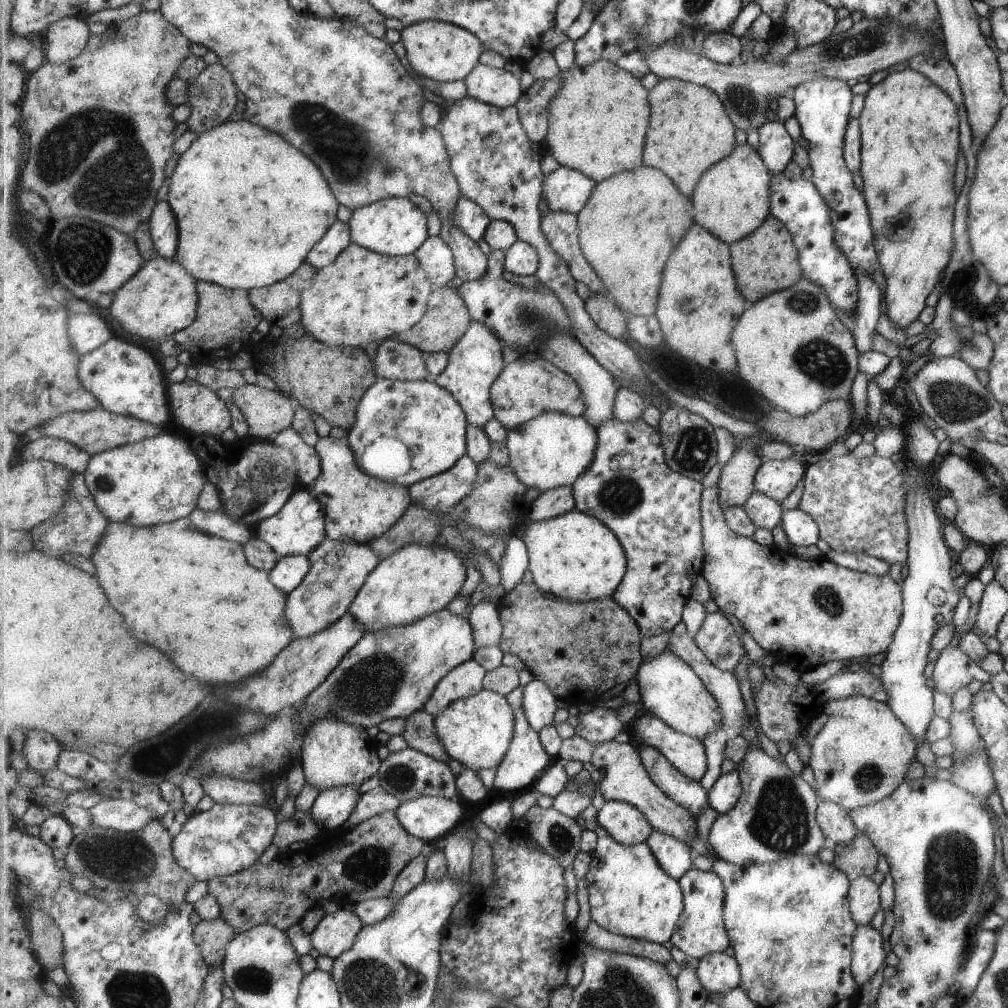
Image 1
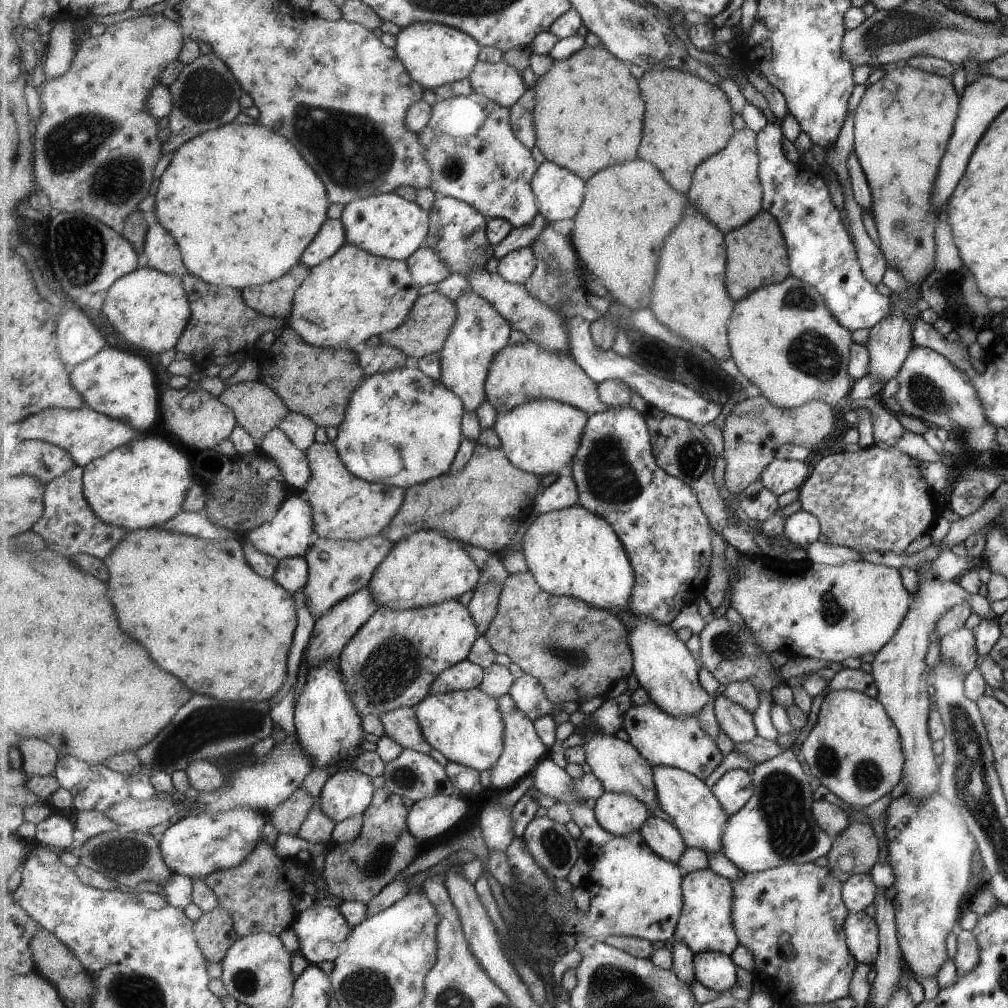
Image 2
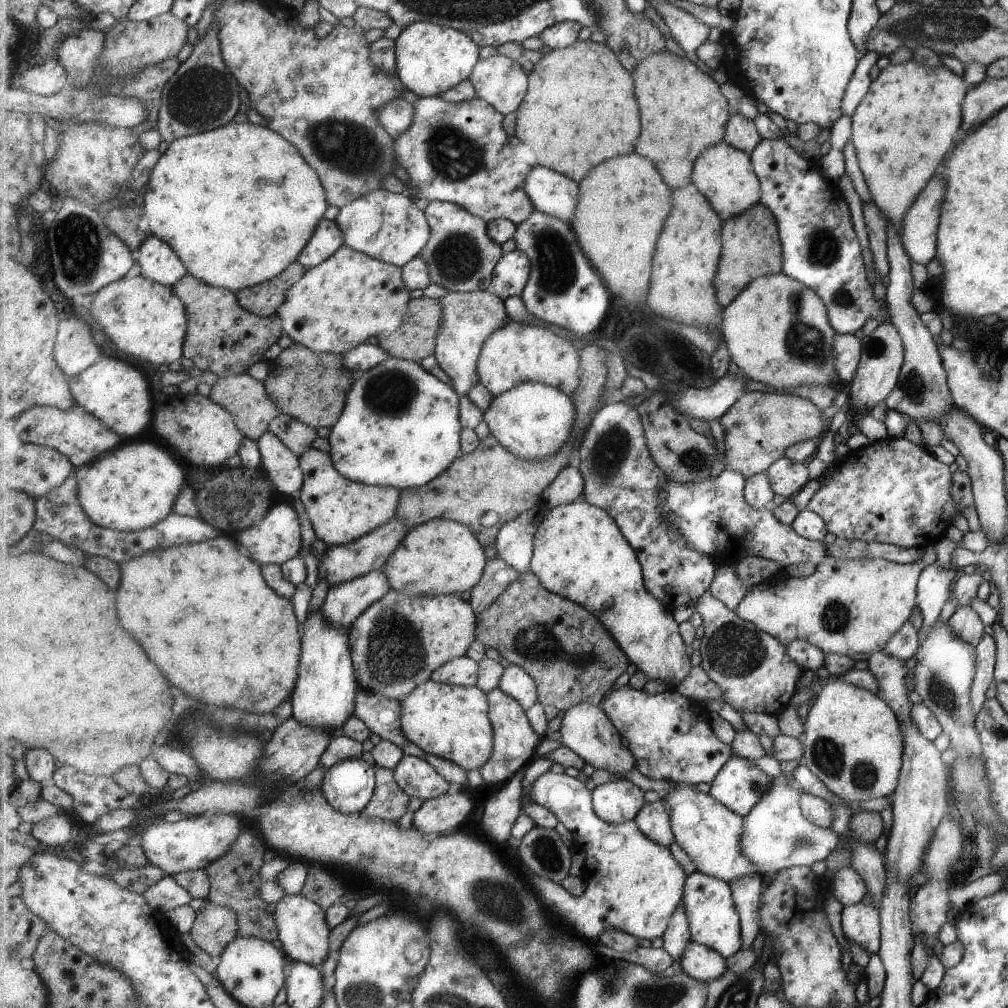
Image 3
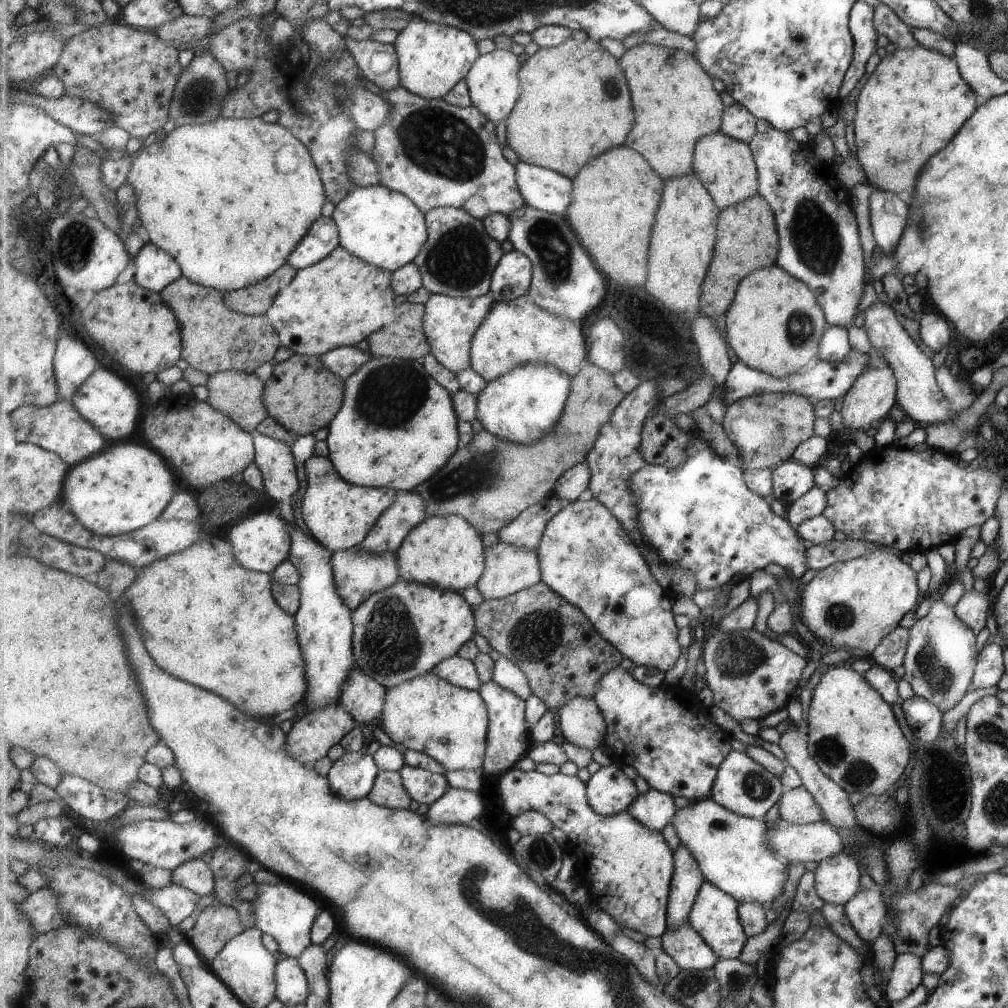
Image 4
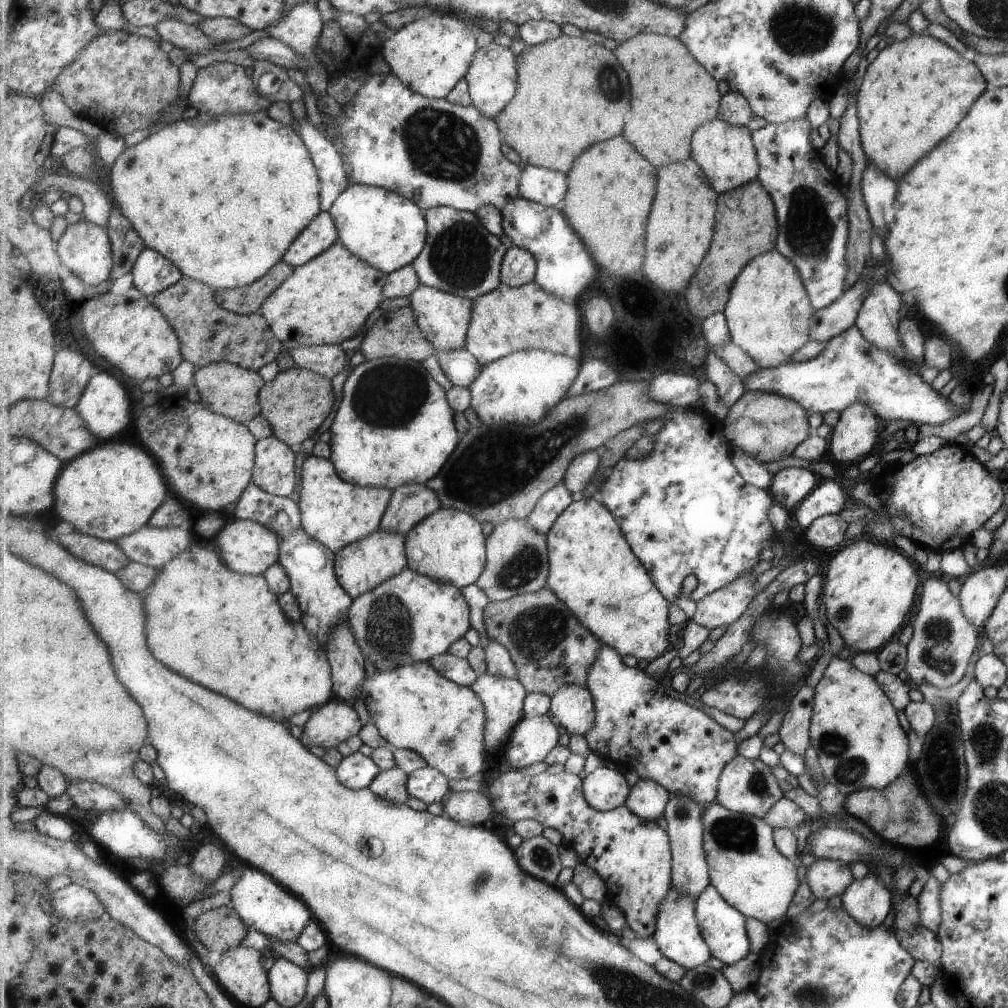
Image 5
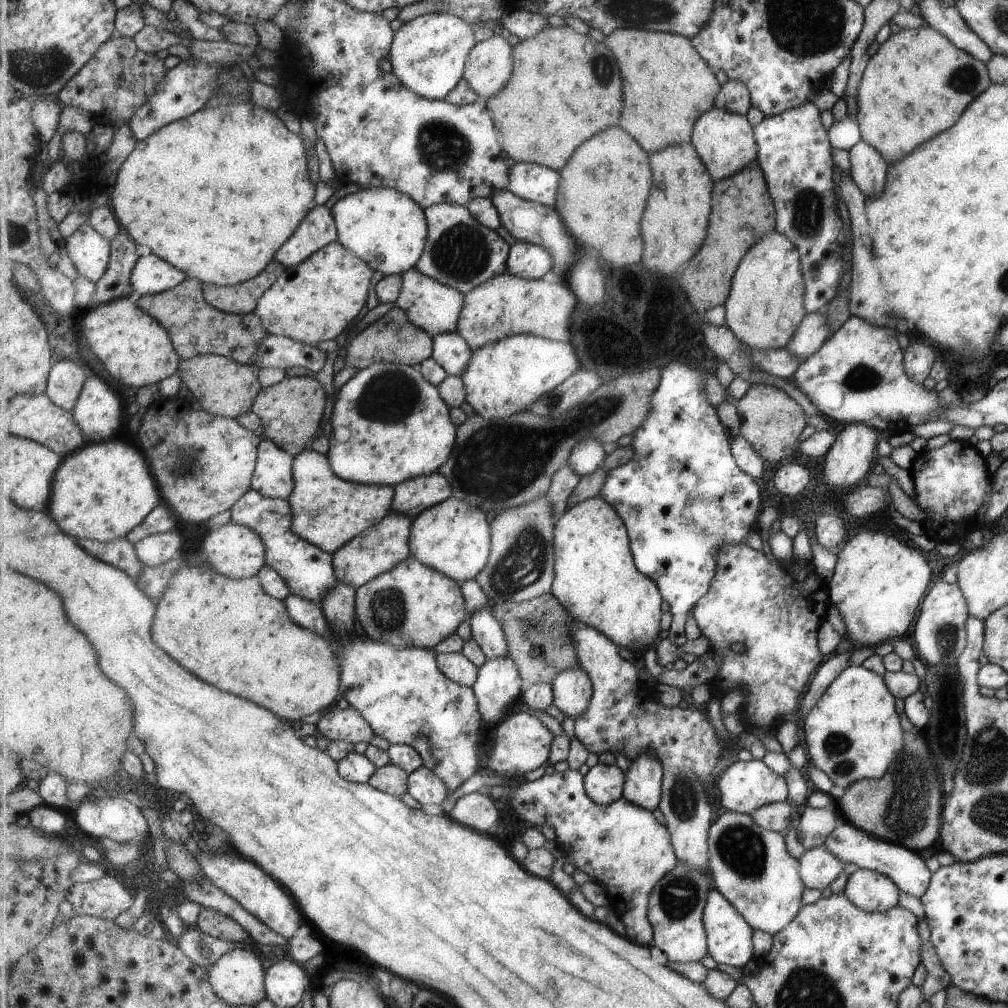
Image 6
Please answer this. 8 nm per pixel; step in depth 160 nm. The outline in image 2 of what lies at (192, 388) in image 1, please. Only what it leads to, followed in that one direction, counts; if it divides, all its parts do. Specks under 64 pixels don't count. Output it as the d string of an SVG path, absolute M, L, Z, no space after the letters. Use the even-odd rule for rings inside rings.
M169 386L169 390L163 393L161 408L163 408L163 418L167 424L167 430L177 436L185 446L197 448L197 450L207 450L207 448L214 450L223 438L227 438L234 431L238 425L238 420L234 410L227 406L219 397L213 396L202 388L199 388L196 393L200 396L200 405L195 410L185 410L181 406L181 390L175 390Z

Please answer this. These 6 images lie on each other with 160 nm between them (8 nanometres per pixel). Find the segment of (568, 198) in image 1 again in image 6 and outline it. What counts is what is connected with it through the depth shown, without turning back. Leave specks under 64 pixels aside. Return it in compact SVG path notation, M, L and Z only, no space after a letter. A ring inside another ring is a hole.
M516 162L510 168L508 190L524 200L556 207L561 183L559 171L535 163Z

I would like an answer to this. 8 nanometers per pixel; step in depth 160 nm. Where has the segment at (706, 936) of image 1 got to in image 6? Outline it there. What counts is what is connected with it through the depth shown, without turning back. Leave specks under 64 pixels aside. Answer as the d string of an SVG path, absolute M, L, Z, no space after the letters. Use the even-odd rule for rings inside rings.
M715 888L709 892L704 924L708 937L708 950L718 964L742 969L747 962L755 960L755 930L747 923L742 913Z

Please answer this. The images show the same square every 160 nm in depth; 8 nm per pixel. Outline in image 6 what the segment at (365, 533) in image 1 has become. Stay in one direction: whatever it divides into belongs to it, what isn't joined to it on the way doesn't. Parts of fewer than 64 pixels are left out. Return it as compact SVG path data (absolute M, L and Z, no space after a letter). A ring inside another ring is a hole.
M311 448L297 455L294 460L294 478L296 487L293 494L288 498L292 506L292 528L295 534L308 540L316 547L335 554L342 546L350 540L361 536L363 531L380 523L392 510L392 504L396 495L396 488L387 485L368 485L343 480L334 473L330 465L330 457L327 454L319 454Z

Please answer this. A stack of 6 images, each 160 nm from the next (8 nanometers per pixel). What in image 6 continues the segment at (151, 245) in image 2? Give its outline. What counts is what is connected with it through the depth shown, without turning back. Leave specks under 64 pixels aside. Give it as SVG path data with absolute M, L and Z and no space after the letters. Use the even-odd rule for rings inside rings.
M153 252L140 257L132 274L132 293L136 297L156 295L189 278L183 269Z

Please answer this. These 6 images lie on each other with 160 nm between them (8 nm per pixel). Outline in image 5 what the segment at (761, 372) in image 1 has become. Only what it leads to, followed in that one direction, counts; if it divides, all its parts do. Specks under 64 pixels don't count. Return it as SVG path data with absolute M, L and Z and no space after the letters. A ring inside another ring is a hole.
M777 249L756 256L744 269L730 294L725 316L732 340L743 347L762 368L778 367L790 362L809 340L810 318L814 307L794 262Z

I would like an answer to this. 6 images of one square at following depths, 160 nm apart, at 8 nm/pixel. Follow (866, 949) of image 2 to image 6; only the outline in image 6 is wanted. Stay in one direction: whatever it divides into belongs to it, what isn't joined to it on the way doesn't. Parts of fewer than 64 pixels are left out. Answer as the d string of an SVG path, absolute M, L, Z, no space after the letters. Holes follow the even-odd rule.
M857 868L848 876L843 893L856 908L884 912L899 904L898 886L882 873Z

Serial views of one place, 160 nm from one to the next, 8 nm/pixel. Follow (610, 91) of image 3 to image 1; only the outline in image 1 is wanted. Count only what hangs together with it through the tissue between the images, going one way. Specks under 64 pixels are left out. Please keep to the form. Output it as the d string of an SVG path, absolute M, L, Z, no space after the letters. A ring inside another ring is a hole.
M597 60L590 67L575 64L563 70L561 78L563 88L549 104L549 133L545 139L557 162L583 172L595 182L623 170L643 168L651 104L649 90L641 80L609 60Z

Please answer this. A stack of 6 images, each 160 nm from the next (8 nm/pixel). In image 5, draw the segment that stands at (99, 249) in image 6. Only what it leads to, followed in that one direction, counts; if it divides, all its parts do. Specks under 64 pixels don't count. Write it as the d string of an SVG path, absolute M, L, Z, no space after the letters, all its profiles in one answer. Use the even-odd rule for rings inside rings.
M83 220L68 225L67 230L58 240L58 254L65 271L72 271L90 286L109 281L114 268L114 257L110 234L106 228Z

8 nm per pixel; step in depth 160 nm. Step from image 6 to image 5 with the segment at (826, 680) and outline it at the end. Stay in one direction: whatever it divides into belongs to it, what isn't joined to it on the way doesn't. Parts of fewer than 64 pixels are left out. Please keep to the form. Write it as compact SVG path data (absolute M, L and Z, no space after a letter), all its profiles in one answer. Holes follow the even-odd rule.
M804 685L792 698L779 730L781 741L787 750L802 758L809 745L812 699L813 688Z

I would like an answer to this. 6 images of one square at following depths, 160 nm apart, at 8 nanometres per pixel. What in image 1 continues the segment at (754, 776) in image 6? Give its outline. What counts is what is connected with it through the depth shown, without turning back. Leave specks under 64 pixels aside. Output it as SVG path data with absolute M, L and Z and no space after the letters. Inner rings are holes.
M736 769L721 775L709 792L710 807L718 814L727 815L737 807L744 794L740 771Z

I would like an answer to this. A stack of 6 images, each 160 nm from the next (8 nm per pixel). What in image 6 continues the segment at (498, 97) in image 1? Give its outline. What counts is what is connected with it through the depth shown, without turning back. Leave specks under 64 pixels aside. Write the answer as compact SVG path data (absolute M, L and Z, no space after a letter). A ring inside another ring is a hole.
M500 35L479 41L471 50L464 78L475 92L479 92L482 101L506 88L514 75L513 55L514 48Z

